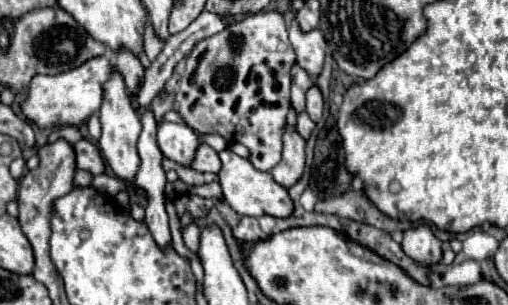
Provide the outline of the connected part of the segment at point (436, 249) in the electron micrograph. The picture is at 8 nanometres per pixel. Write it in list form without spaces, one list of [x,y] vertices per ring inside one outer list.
[[[426,225],[404,231],[402,249],[410,259],[414,259],[422,267],[436,265],[442,259],[442,245]]]

